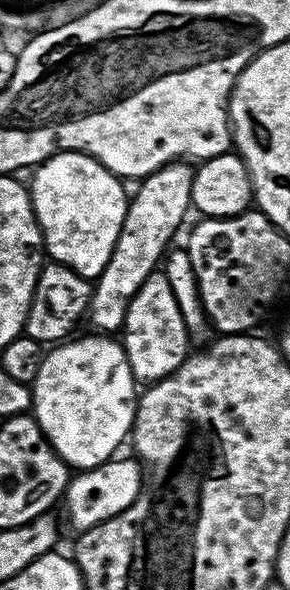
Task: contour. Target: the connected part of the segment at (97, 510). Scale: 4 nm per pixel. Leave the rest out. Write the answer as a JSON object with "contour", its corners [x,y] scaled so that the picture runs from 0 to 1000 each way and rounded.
{"contour":[[[386,775],[345,790],[269,800],[241,810],[241,819],[217,837],[217,858],[231,863],[231,880],[266,903],[338,890],[397,871],[421,869],[459,856],[486,836],[493,798],[483,786],[459,776],[410,778]]]}

